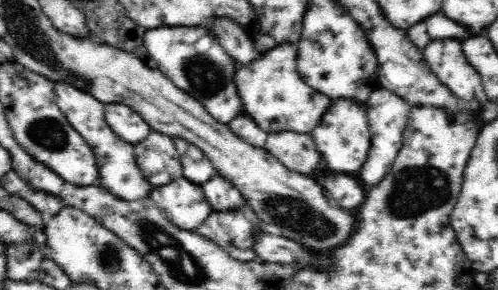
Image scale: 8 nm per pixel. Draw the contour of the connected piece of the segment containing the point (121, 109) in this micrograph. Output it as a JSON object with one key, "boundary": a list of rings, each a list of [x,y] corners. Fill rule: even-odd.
{"boundary":[[[110,103],[104,107],[108,126],[118,138],[130,144],[143,141],[151,132],[151,126],[125,104]]]}

